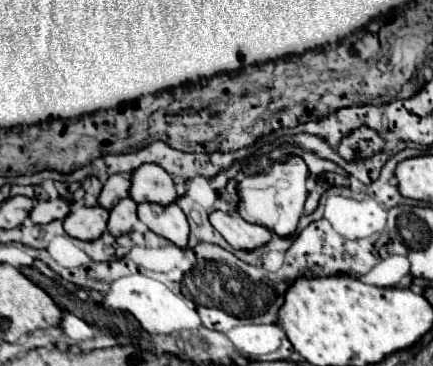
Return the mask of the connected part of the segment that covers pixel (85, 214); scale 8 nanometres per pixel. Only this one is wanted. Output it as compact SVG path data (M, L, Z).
M76 206L68 214L68 218L64 218L64 230L68 236L76 240L92 242L102 236L102 232L106 230L106 222L108 222L108 210L104 210L102 206L92 208Z

